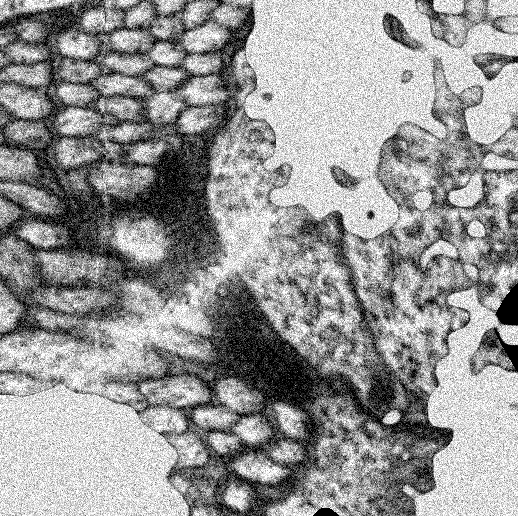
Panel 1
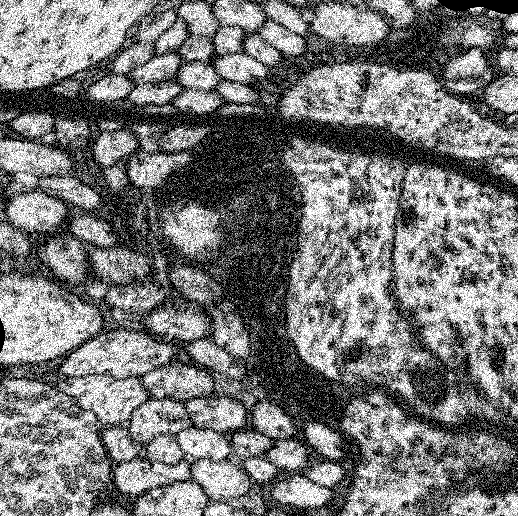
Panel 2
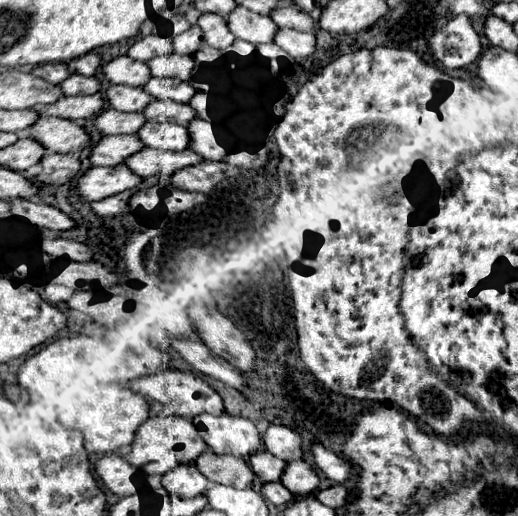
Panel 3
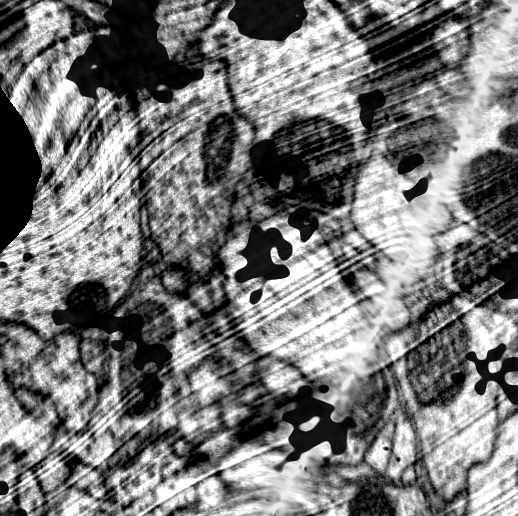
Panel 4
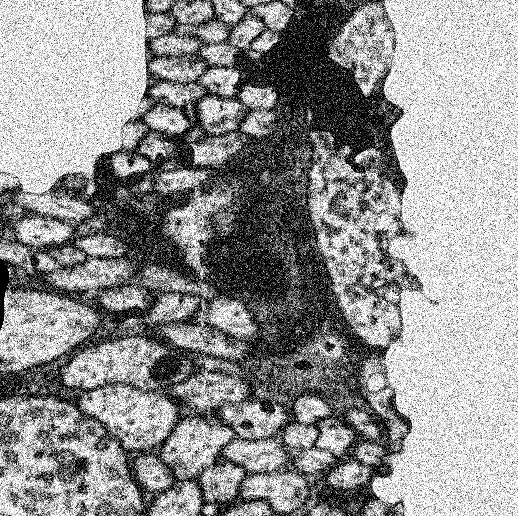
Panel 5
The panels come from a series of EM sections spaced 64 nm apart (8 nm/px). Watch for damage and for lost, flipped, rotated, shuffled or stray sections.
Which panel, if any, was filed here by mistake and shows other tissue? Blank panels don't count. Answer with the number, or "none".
4

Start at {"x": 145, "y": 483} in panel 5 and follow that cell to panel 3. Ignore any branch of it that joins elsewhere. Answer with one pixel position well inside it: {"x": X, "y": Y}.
{"x": 116, "y": 475}

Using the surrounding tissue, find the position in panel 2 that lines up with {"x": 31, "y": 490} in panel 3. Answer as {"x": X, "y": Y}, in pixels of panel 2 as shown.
{"x": 49, "y": 453}

